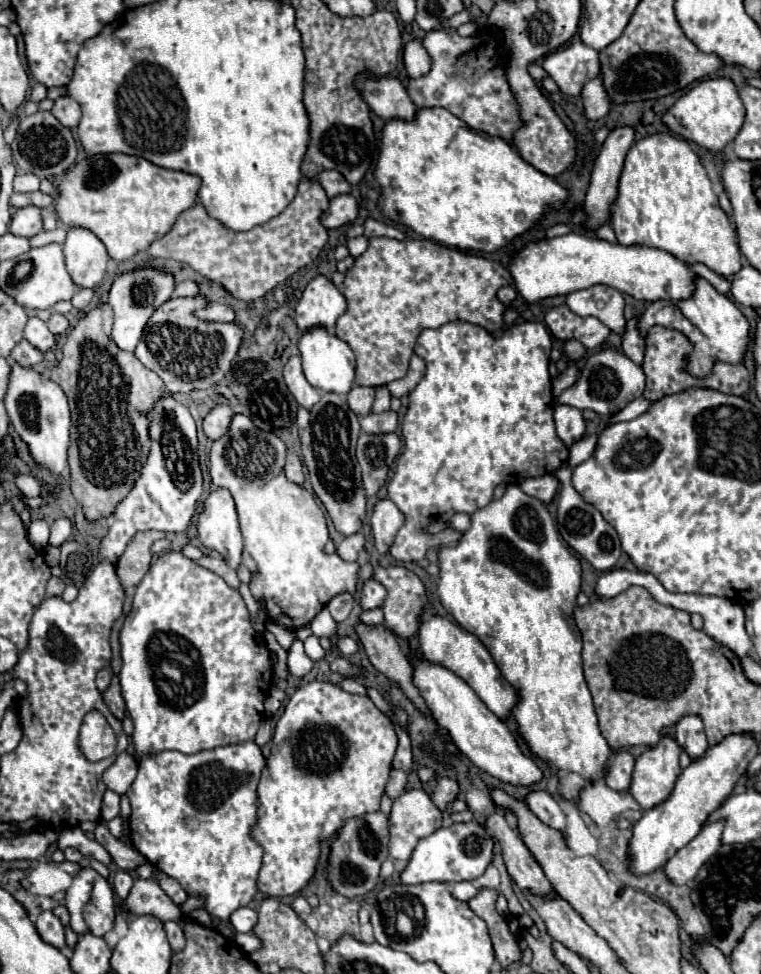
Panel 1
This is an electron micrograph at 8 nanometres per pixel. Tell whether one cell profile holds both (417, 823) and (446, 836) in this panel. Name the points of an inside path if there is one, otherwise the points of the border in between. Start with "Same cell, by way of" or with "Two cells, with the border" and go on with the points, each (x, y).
Two cells, with the border (405, 864), (410, 860), (418, 841), (421, 841), (424, 837), (429, 837), (436, 829), (445, 824)

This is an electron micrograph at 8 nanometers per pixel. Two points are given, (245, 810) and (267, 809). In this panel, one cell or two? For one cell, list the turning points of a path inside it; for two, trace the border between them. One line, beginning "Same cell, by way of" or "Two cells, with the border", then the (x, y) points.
Two cells, with the border (257, 890), (256, 881), (262, 864), (263, 849), (254, 841), (252, 827), (257, 819), (258, 796), (256, 791), (266, 760)

